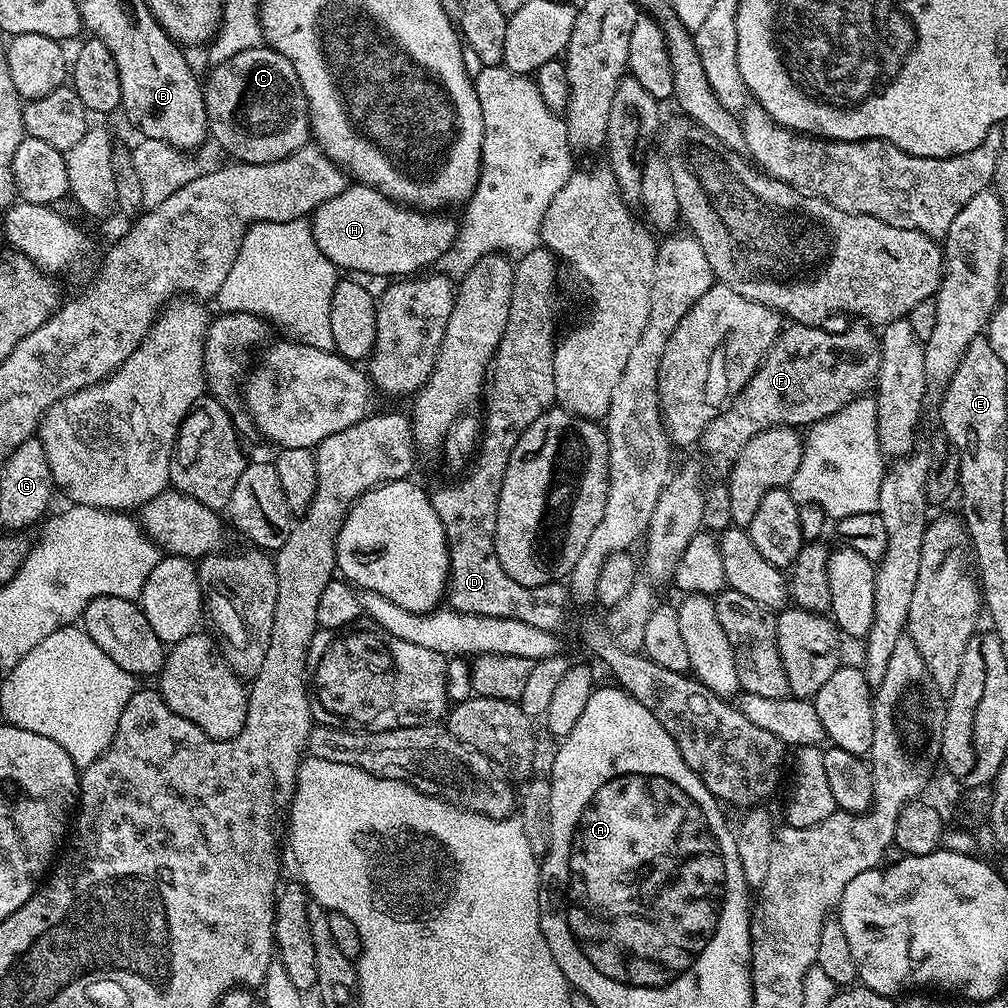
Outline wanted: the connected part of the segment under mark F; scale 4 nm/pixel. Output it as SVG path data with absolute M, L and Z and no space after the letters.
M789 323L764 355L764 361L750 378L750 382L746 382L746 386L730 402L730 406L726 406L726 410L722 410L722 414L718 414L718 418L714 418L714 422L710 422L710 426L706 426L701 434L698 448L708 455L709 462L716 468L727 469L742 450L742 446L746 446L746 442L754 438L754 434L762 434L762 430L781 426L794 429L799 429L800 424L811 426L842 410L852 400L871 393L880 372L880 338L867 323L853 324L856 325L849 332L827 332L827 327L824 326Z

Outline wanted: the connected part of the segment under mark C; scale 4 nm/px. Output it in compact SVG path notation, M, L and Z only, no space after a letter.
M267 46L242 50L242 54L234 54L234 58L211 70L208 81L205 79L202 84L208 130L211 139L233 161L241 164L278 162L309 143L312 123L308 117L308 99L298 72L282 53Z

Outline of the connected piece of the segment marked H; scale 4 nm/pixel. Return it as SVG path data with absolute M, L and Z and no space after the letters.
M359 182L349 183L338 198L330 198L330 202L322 202L310 217L314 242L318 250L330 262L336 265L337 269L346 271L348 274L360 274L365 272L368 276L392 276L388 278L408 278L421 270L428 270L438 262L442 254L450 249L455 241L458 229L457 221L452 221L444 214L429 214L424 210L417 210L411 206L397 204L389 196L383 196L376 188L371 188Z

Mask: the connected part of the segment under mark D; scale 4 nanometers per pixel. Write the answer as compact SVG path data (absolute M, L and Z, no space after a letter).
M492 500L492 520L468 520L468 516L464 516L464 520L452 520L452 524L440 520L447 534L449 607L462 613L522 619L541 627L560 621L570 600L565 585L557 582L538 587L522 586L510 578L498 562L496 532L488 532L488 528L497 528L497 504L498 500Z

